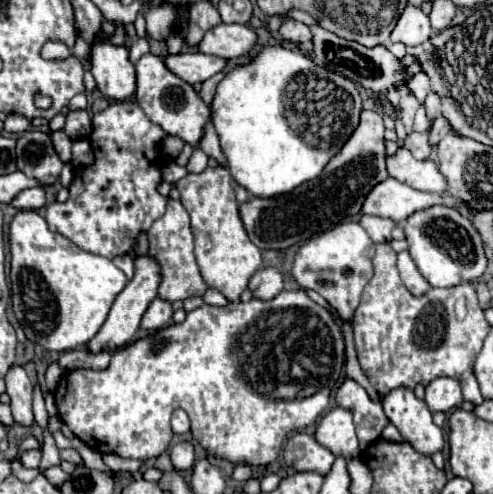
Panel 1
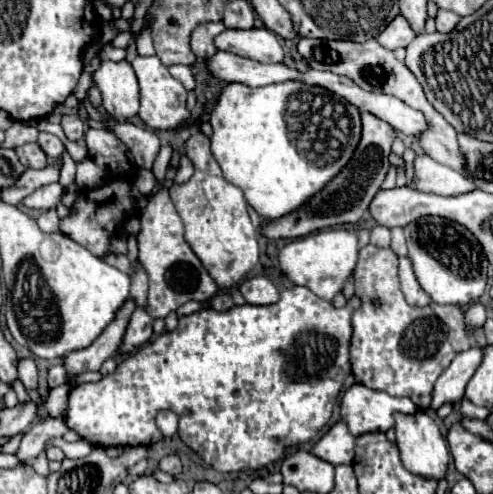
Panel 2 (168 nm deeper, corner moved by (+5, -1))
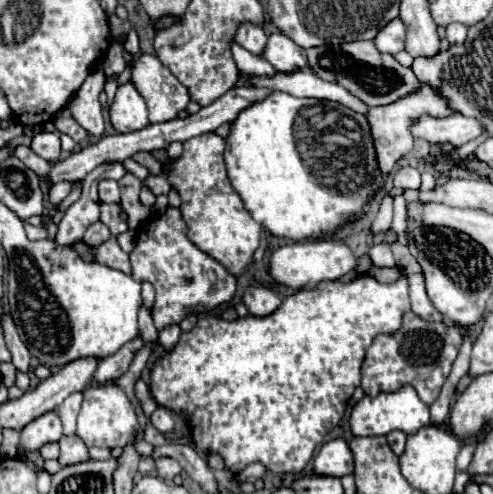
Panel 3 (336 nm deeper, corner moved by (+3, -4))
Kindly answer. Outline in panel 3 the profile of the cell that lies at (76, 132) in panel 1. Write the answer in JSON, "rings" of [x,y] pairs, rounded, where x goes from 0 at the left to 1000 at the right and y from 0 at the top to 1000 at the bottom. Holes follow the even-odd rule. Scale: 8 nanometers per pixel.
{"rings":[[[126,219],[114,235],[110,235],[110,255],[122,263],[122,267],[130,267],[130,271],[138,271],[146,283],[154,283],[154,287],[166,287],[170,279],[174,279],[174,263],[142,235],[142,223],[138,219]]]}

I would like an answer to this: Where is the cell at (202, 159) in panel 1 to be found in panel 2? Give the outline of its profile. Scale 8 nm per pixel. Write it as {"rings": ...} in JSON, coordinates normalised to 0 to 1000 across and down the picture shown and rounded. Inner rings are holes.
{"rings":[[[369,314],[369,318],[365,318],[365,342],[361,342],[357,358],[353,358],[353,370],[357,370],[357,374],[377,370],[377,366],[389,358],[389,350],[394,350],[389,330],[381,326],[381,318],[377,318],[377,314]]]}

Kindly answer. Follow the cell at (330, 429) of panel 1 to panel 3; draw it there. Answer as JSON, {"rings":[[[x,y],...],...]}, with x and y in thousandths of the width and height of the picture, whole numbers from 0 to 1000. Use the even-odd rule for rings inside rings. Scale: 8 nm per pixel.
{"rings":[[[698,887],[661,895],[637,923],[637,955],[665,964],[702,964],[718,955],[718,923]]]}

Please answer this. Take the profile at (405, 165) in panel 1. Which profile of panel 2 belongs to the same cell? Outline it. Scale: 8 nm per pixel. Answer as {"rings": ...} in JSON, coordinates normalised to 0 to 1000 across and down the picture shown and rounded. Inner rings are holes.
{"rings":[[[856,314],[840,322],[836,383],[897,399],[921,399],[961,387],[966,374],[953,362],[945,362],[937,350],[925,350],[921,342],[909,342],[905,334],[876,326],[868,314]]]}

